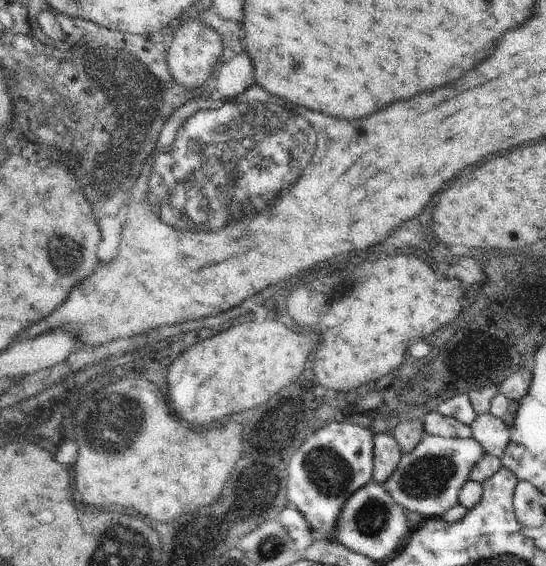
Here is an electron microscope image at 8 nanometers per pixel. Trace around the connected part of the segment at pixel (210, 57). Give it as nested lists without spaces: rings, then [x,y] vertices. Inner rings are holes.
[[[200,19],[186,21],[176,33],[170,49],[166,51],[166,65],[174,79],[174,83],[182,89],[200,89],[208,83],[212,75],[212,67],[218,57],[222,57],[222,37],[218,37],[210,27],[206,27]]]

